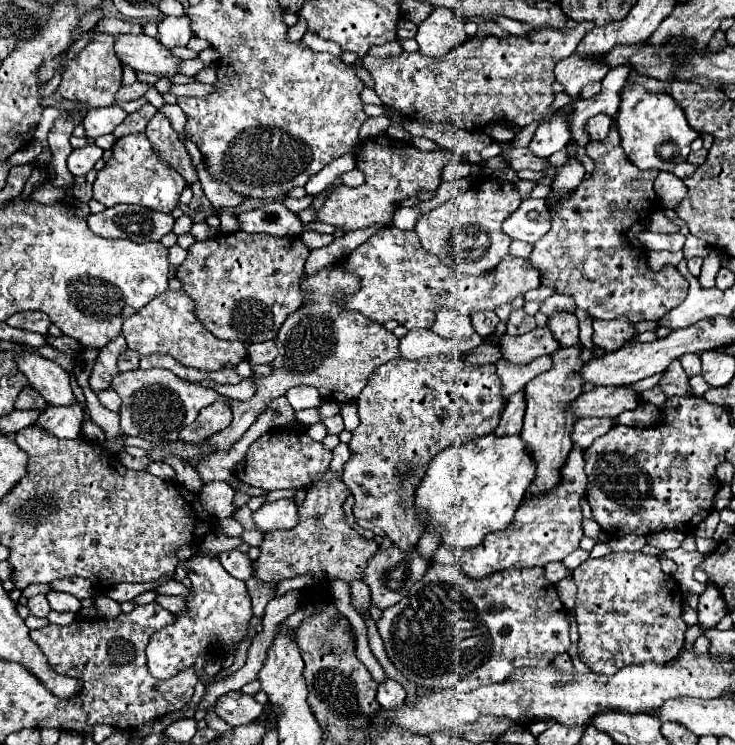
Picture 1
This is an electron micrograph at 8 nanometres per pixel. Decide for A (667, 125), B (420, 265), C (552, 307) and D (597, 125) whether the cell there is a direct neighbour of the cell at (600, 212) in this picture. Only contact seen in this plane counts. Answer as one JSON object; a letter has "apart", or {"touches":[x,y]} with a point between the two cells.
{"A":{"touches":[625,153]},"B":{"touches":[536,269]},"C":{"touches":[568,297]},"D":{"touches":[606,136]}}

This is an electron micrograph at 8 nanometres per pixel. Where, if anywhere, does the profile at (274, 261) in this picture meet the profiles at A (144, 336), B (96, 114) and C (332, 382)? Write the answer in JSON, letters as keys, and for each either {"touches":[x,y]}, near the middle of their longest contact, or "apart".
{"A":{"touches":[204,326]},"B":"apart","C":{"touches":[296,310]}}

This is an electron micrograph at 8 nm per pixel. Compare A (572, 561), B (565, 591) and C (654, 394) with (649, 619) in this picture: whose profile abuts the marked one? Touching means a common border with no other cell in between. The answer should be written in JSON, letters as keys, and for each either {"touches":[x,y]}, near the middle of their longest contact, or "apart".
{"A":{"touches":[580,564]},"B":{"touches":[576,590]},"C":"apart"}

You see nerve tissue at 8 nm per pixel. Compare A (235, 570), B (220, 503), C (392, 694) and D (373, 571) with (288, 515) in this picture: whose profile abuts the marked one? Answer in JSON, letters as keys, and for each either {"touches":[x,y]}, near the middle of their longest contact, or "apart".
{"A":"apart","B":"apart","C":"apart","D":"apart"}

